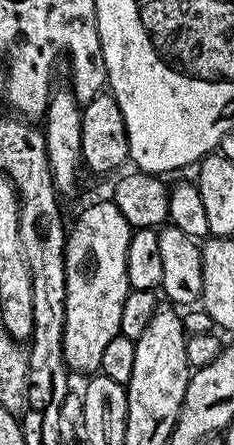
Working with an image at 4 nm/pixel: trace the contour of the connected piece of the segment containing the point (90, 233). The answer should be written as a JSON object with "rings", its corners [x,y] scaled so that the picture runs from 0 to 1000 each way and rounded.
{"rings":[[[453,452],[453,456],[402,456],[389,465],[368,465],[350,474],[350,485],[333,492],[333,503],[312,506],[308,517],[282,530],[282,719],[274,721],[274,802],[282,804],[282,822],[303,836],[329,838],[329,834],[385,834],[368,838],[402,838],[432,827],[432,804],[444,802],[444,789],[453,787],[462,771],[513,753],[513,703],[530,703],[530,676],[547,667],[547,658],[560,654],[560,640],[547,631],[547,542],[556,539],[556,521],[564,512],[547,497],[530,497],[530,479],[513,479],[513,470],[479,452]]]}

